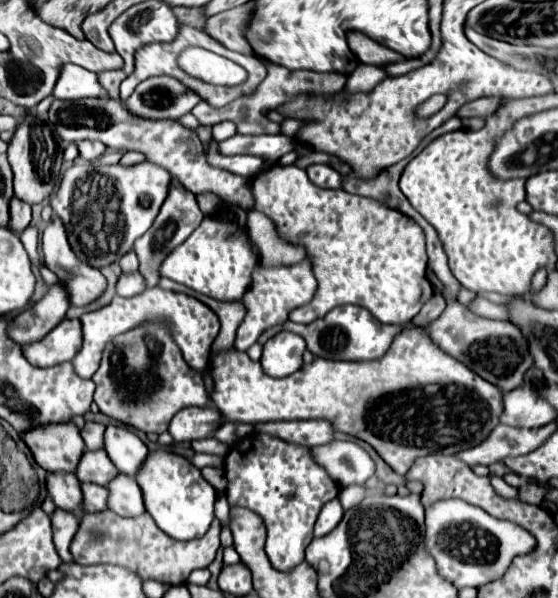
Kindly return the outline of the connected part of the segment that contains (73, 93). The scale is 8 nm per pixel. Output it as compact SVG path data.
M63 64L59 72L59 80L53 88L53 96L59 100L77 100L87 96L107 98L107 92L97 82L95 72L89 72L77 64Z

